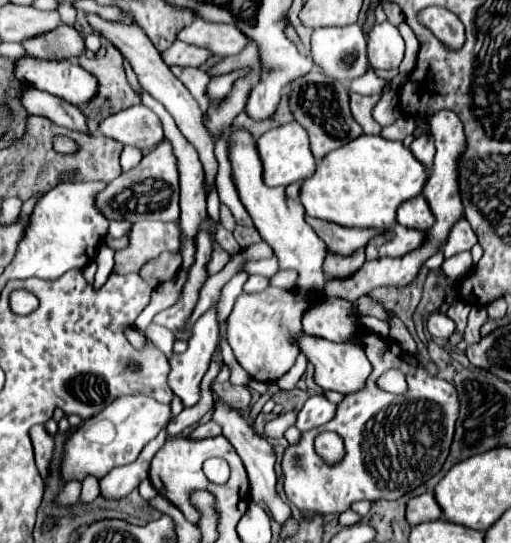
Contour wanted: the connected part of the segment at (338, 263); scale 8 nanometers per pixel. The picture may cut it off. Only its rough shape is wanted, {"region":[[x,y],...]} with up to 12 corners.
{"region":[[365,247],[347,257],[327,251],[323,271],[347,277],[365,263]]}

